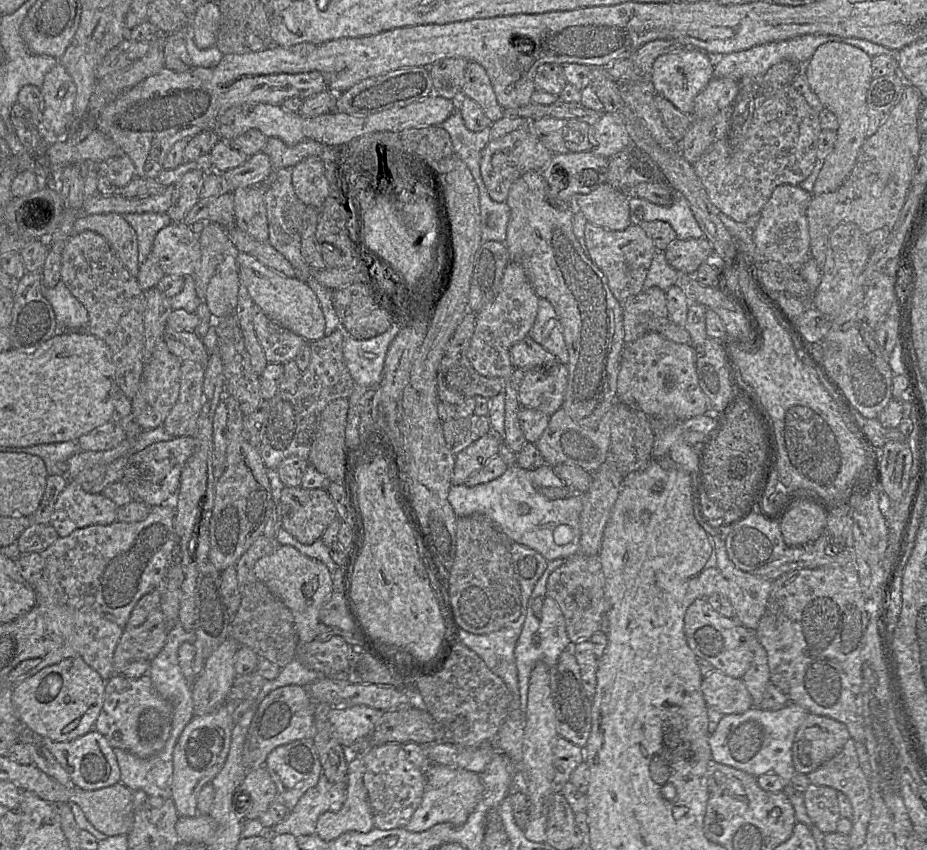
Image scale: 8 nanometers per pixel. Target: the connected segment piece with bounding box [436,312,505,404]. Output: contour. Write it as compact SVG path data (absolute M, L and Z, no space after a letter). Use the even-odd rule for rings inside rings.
M467 312L448 342L444 355L439 363L436 375L436 391L439 402L460 404L468 398L481 396L491 399L503 391L505 380L499 377L480 375L467 358L470 341L475 329L475 315Z

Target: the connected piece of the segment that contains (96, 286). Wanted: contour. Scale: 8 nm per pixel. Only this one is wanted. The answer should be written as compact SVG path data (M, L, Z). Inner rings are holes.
M84 231L71 235L65 242L61 254L61 280L69 291L87 309L89 323L86 331L102 339L109 347L115 366L116 379L121 392L128 399L136 395L143 373L144 349L144 312L146 306L145 291L143 291L136 277L133 277L122 265L108 242L93 231Z

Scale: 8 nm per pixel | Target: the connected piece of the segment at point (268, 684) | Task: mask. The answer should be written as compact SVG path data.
M297 659L292 660L286 666L281 668L277 678L273 680L265 680L260 693L257 696L257 703L261 701L273 690L287 686L287 685L300 685L306 686L319 678L323 674L315 670L306 668Z

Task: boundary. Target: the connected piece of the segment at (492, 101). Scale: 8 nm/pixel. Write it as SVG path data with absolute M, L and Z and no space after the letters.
M469 62L461 95L475 101L490 124L503 118L505 110L499 105L486 70L477 62Z

